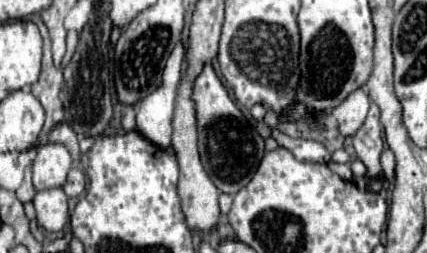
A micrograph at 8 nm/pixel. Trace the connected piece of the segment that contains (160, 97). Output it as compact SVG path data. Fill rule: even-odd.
M182 41L172 49L166 69L164 69L164 83L162 87L148 95L142 103L136 107L136 131L140 131L146 139L152 139L152 143L168 149L170 137L172 137L172 111L174 111L174 99L176 99L176 87L180 81L182 71L182 57L184 57L184 45Z

